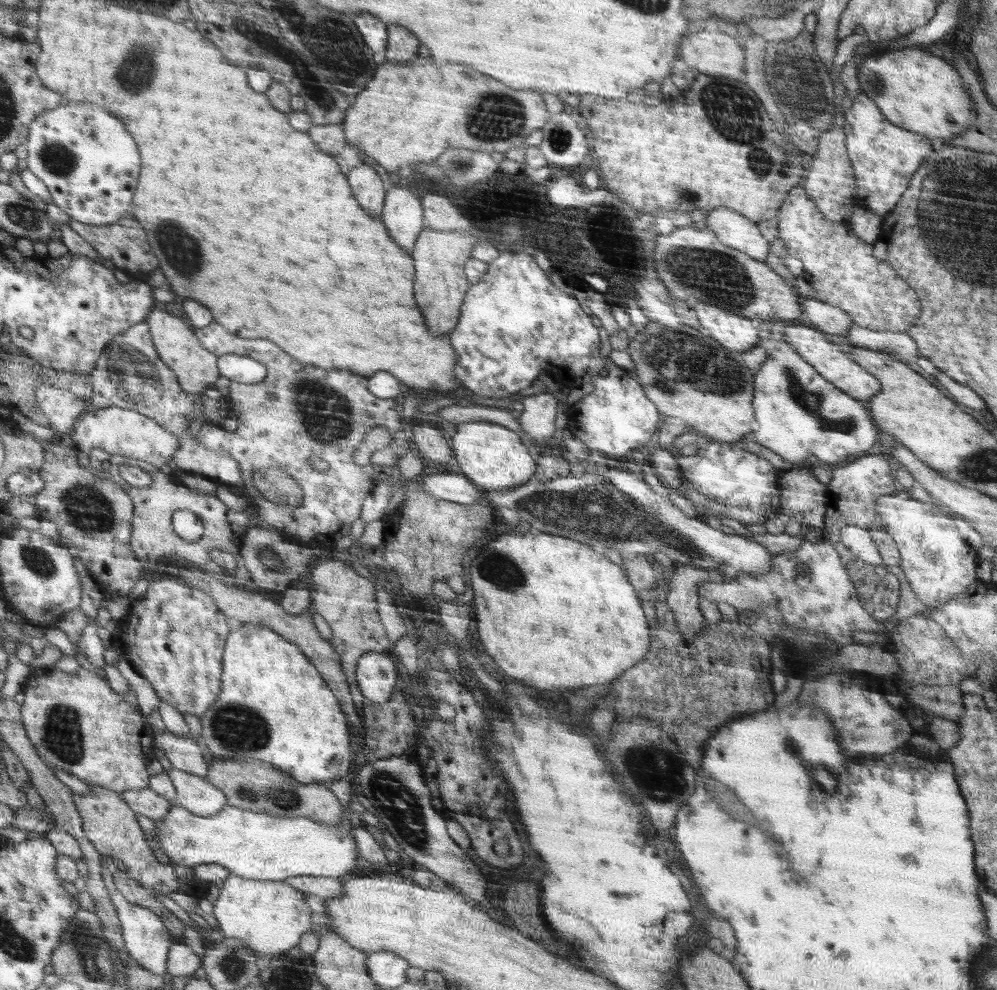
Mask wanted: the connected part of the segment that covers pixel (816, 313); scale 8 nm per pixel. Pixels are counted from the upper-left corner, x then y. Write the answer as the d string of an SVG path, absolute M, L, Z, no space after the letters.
M816 299L805 300L803 314L798 319L792 320L791 324L813 326L828 334L841 336L850 334L851 328L856 326L854 320L844 312L843 308L834 307Z

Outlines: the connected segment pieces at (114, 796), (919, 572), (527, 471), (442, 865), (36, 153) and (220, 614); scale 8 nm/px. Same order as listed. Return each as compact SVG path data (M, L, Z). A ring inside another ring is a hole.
M92 786L90 794L74 794L78 810L85 820L85 831L88 838L96 845L101 855L120 858L133 873L135 879L159 894L172 896L174 892L185 893L198 900L206 898L209 884L196 877L195 867L176 864L171 861L164 865L158 861L146 832L138 822L138 813L127 803L122 794L104 788Z
M904 492L884 495L877 500L876 511L884 520L888 520L888 534L892 535L898 547L902 574L907 576L911 588L930 608L943 606L956 595L964 594L972 586L980 583L976 577L976 552L973 546L964 542L962 535L954 526L954 518L942 514L940 508L932 510L926 504L910 498Z
M486 421L460 423L452 439L452 449L456 460L466 475L479 488L506 490L528 483L536 470L536 462L530 452L522 446L520 438L512 429L504 425Z
M392 756L376 762L367 762L355 773L357 789L372 802L378 820L386 826L401 851L420 866L437 874L448 886L456 886L462 895L483 903L486 896L486 878L452 837L446 834L444 818L434 812L430 804L430 790L424 786L422 768L410 764L408 758Z
M66 101L52 112L45 112L32 123L30 138L26 145L29 150L27 162L29 170L46 182L54 197L54 204L72 218L98 227L112 225L122 220L126 212L137 210L136 192L140 186L142 174L142 156L138 142L126 130L124 122L116 118L102 106L84 104L78 101Z
M168 576L152 582L148 594L134 602L128 626L120 634L124 655L168 704L182 713L202 716L211 711L223 691L224 642L230 632L224 620L226 616L212 595L186 584L180 577Z

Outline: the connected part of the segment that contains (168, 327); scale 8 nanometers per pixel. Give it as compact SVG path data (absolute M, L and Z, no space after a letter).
M155 304L147 321L150 324L150 332L152 332L152 338L154 338L154 344L156 344L156 350L158 350L160 358L166 365L176 371L181 388L184 388L190 394L202 395L205 390L215 386L216 380L221 375L218 374L219 358L216 358L215 352L203 345L195 327L190 324L187 318L177 317Z

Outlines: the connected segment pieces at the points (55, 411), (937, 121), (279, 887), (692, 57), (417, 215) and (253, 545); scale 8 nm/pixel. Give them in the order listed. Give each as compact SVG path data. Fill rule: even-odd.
M64 392L64 396L56 394L48 400L40 402L44 406L51 423L52 428L57 432L65 432L73 434L75 428L84 412L87 411L89 402L84 402L82 398L78 398L76 394Z
M896 48L878 56L869 56L859 61L856 80L861 93L870 96L892 124L910 132L920 133L929 139L951 139L954 135L963 134L978 119L978 113L974 111L974 99L967 91L966 84L963 84L958 70L946 59L932 55L928 51Z
M234 874L219 884L214 915L218 921L216 932L222 932L227 938L239 938L262 964L297 947L304 932L310 928L310 908L302 900L300 889L284 881L254 880Z
M720 30L692 32L683 36L679 58L699 73L742 81L746 74L746 50L742 43Z
M400 183L395 184L388 189L387 203L384 204L382 216L382 220L388 220L388 232L392 232L396 240L400 240L400 248L412 252L416 239L419 239L425 228L420 200L414 194L410 194L408 188L400 186Z
M262 524L254 525L248 530L248 536L243 536L243 555L245 567L251 573L251 584L264 586L268 590L286 590L290 584L306 578L308 564L319 556L319 551L311 547L296 546L278 536L278 530Z

